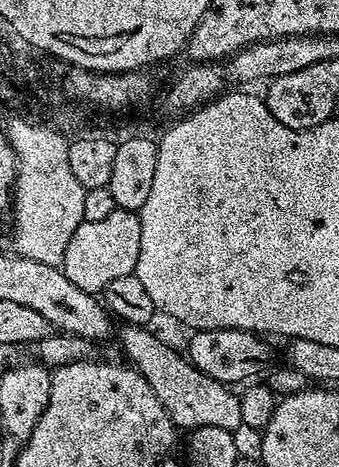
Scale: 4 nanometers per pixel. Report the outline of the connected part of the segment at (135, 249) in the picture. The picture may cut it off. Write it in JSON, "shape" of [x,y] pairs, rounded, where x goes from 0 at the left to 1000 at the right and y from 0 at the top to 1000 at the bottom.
{"shape":[[[345,445],[319,467],[286,469],[280,478],[239,471],[212,493],[206,520],[195,520],[183,570],[195,597],[242,615],[242,623],[295,632],[324,606],[324,597],[398,585],[407,546],[419,537],[431,505],[413,463],[410,454]]]}

